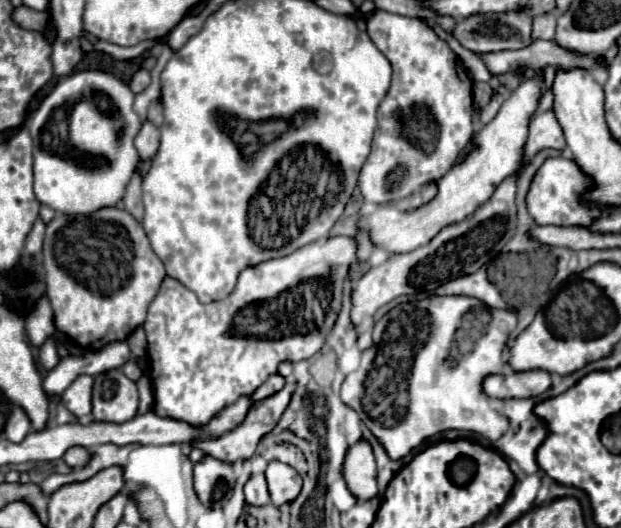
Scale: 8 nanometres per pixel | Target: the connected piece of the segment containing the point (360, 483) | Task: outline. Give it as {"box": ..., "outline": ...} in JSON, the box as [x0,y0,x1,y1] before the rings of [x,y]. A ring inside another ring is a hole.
{"box":[343,440,377,500],"outline":[[[359,440],[347,450],[343,462],[343,478],[349,492],[357,500],[371,500],[377,496],[377,468],[373,450],[365,440]]]}

